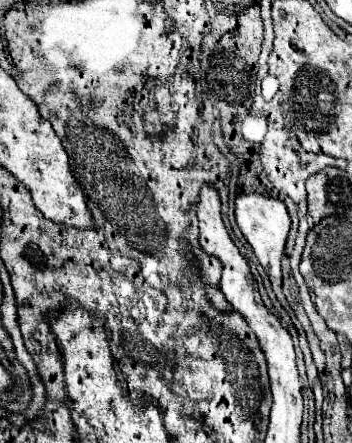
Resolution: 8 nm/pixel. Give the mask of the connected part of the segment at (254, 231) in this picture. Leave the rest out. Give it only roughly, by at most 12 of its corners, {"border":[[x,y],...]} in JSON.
{"border":[[239,194],[235,222],[265,268],[277,300],[291,230],[287,206]]}

